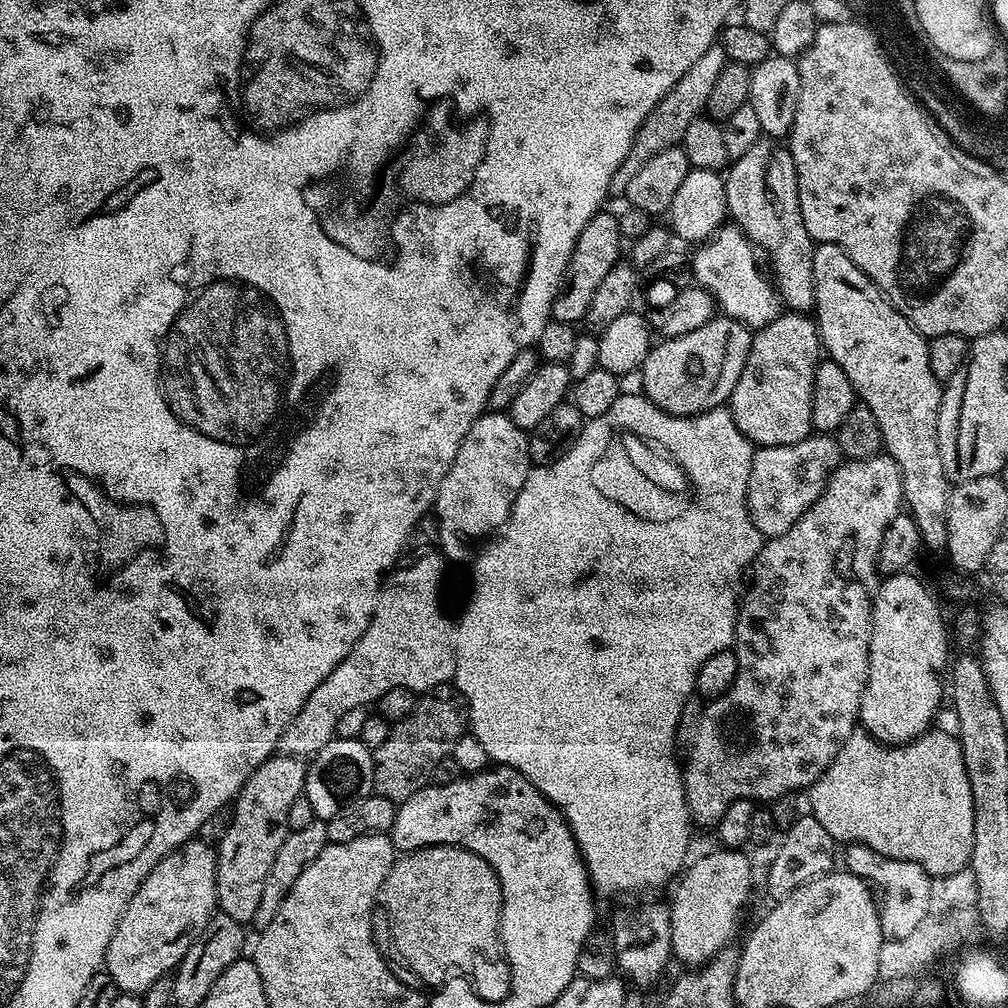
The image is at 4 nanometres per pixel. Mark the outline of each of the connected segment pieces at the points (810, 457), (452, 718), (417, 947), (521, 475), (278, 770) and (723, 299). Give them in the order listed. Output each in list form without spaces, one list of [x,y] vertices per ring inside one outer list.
[[[813,434],[790,446],[757,447],[752,457],[748,483],[748,513],[766,538],[781,536],[818,502],[828,486],[828,478],[840,467],[842,453],[828,434]]]
[[[441,686],[423,693],[412,713],[393,724],[386,742],[373,751],[372,786],[375,795],[385,796],[399,806],[403,800],[410,798],[410,794],[429,787],[434,766],[438,766],[442,758],[452,755],[454,742],[465,736],[469,728],[468,709],[455,686]]]
[[[435,844],[429,848],[416,848],[413,852],[403,853],[399,858],[393,859],[392,868],[388,871],[388,877],[384,879],[382,889],[382,908],[388,911],[388,920],[392,923],[392,944],[396,947],[398,955],[404,959],[404,964],[424,984],[439,986],[445,980],[453,978],[467,978],[472,981],[476,995],[483,1000],[501,1000],[508,996],[512,989],[512,971],[507,959],[502,955],[502,941],[500,938],[500,883],[494,874],[494,870],[478,854],[474,854],[465,848],[457,848],[454,844]]]
[[[489,411],[479,416],[466,438],[462,438],[462,446],[438,486],[434,505],[440,524],[439,551],[449,561],[467,561],[471,540],[491,537],[508,521],[514,498],[518,498],[518,490],[522,490],[522,482],[528,477],[528,438],[525,429],[514,426],[511,415]]]
[[[273,754],[248,776],[231,809],[232,821],[218,843],[216,857],[216,903],[219,911],[238,923],[251,925],[263,896],[266,876],[274,866],[278,848],[289,834],[288,815],[294,798],[304,791],[308,765],[296,756]]]
[[[721,226],[712,239],[705,240],[695,252],[696,257],[690,260],[690,268],[692,264],[692,272],[696,275],[695,283],[712,295],[723,315],[748,325],[752,330],[766,327],[775,316],[781,315],[780,293],[776,291],[769,273],[760,269],[761,257],[756,245],[740,228]]]

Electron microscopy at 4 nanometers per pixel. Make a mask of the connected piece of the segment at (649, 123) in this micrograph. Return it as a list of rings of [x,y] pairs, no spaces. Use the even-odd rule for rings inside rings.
[[[714,46],[706,50],[706,54],[702,54],[702,58],[698,58],[698,62],[694,62],[694,66],[690,66],[690,70],[682,74],[682,78],[678,78],[676,85],[664,95],[658,106],[650,110],[630,146],[630,154],[626,154],[622,166],[618,166],[618,170],[614,170],[614,178],[610,178],[608,191],[613,197],[623,197],[627,193],[630,181],[638,175],[642,166],[646,166],[646,162],[650,162],[650,158],[654,158],[654,154],[662,154],[662,150],[683,145],[686,130],[690,130],[690,122],[701,119],[702,113],[707,109],[708,99],[714,91],[714,85],[718,83],[718,74],[722,74],[725,63],[723,48]]]

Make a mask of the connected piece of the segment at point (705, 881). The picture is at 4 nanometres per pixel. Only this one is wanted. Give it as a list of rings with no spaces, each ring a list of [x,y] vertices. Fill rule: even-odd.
[[[717,849],[689,863],[669,903],[673,957],[692,968],[709,962],[733,941],[752,888],[752,864],[746,852]]]

